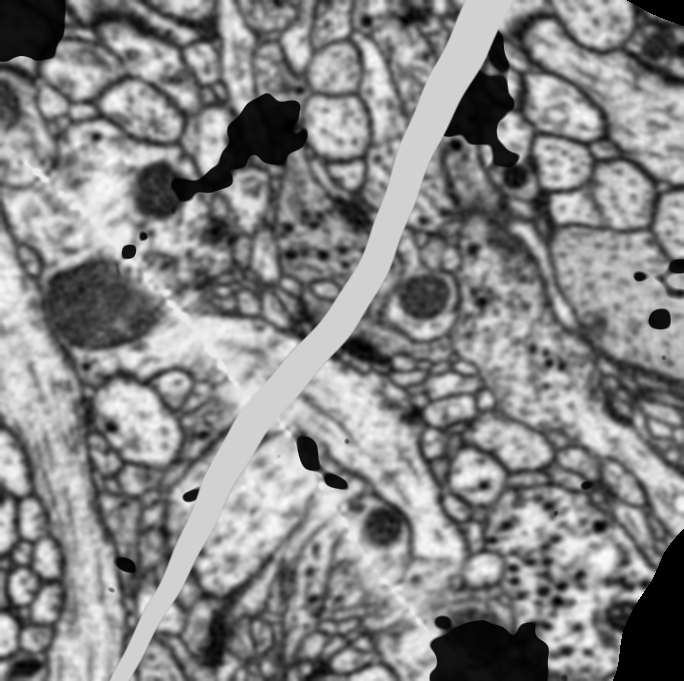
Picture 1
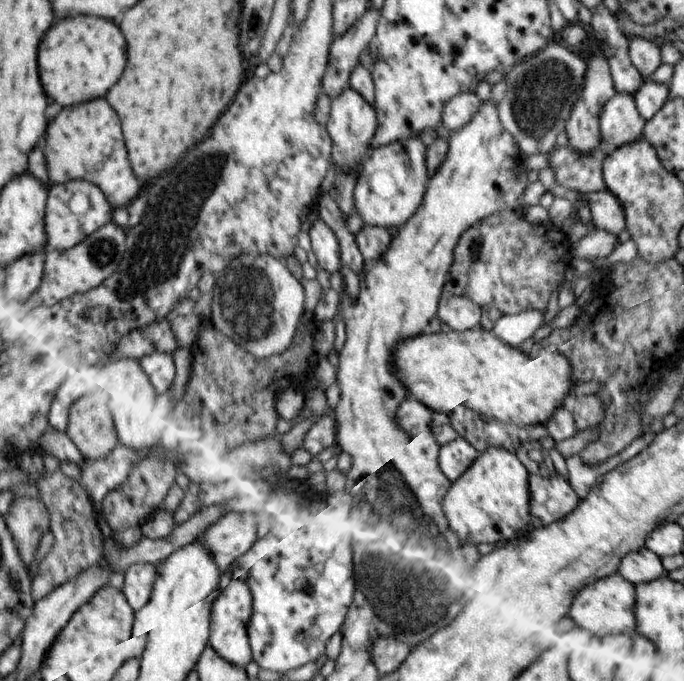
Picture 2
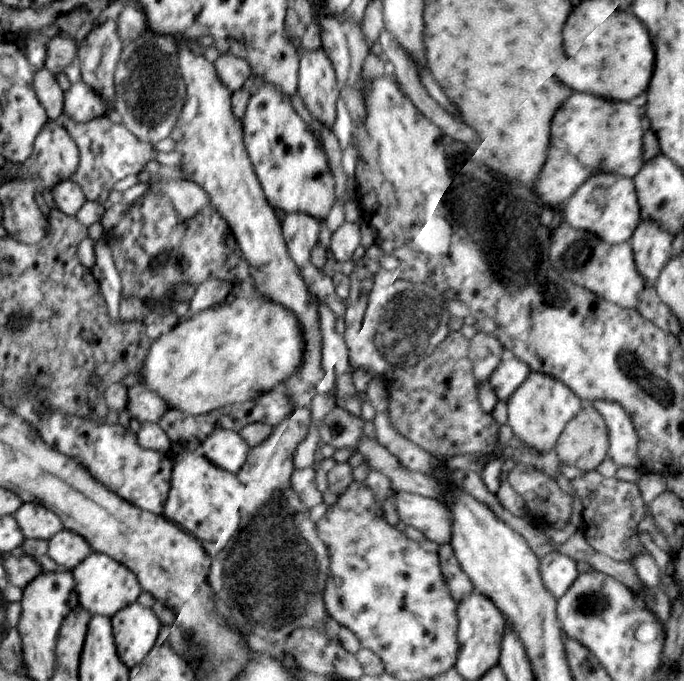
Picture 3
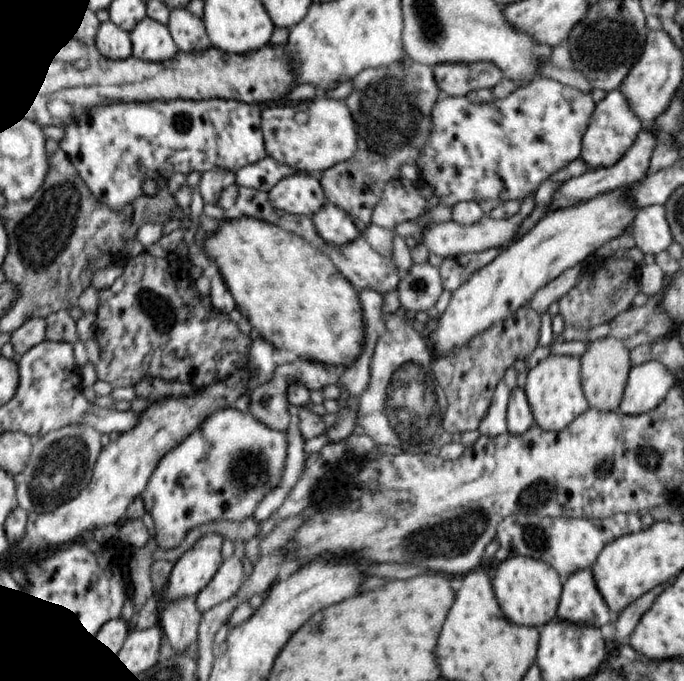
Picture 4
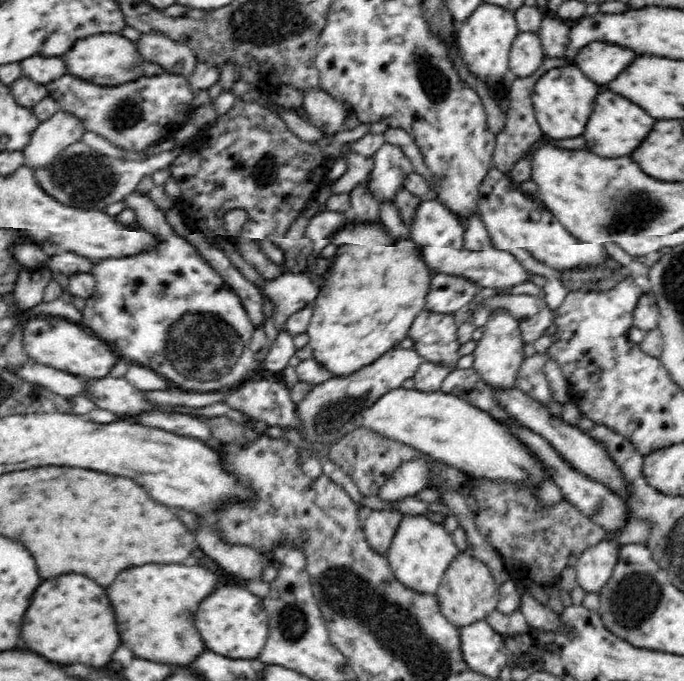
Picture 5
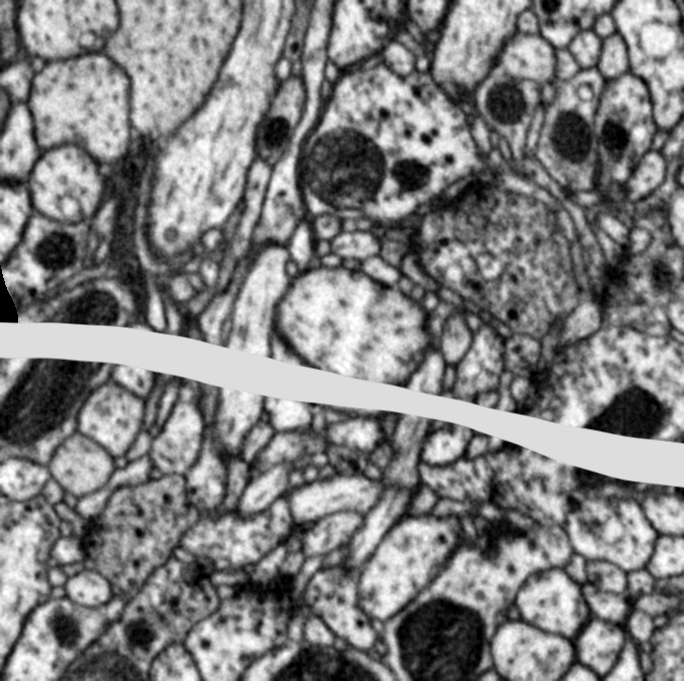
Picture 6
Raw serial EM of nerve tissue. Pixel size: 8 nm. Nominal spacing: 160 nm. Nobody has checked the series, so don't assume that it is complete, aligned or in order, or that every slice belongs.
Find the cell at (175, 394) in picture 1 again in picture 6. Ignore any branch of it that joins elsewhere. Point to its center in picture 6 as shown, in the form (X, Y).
(448, 445)

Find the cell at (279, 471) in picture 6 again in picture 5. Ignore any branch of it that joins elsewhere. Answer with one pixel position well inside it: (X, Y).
(578, 447)

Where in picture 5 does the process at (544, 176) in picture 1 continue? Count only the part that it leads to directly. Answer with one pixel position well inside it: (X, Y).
(234, 621)

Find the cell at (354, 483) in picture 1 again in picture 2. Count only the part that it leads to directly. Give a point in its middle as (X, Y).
(460, 313)

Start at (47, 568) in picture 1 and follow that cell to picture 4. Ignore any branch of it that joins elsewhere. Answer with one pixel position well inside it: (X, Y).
(151, 40)

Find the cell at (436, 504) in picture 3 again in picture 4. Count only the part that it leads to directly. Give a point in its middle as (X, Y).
(450, 238)

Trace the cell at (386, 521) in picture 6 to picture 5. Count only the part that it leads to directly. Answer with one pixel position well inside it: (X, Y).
(493, 268)

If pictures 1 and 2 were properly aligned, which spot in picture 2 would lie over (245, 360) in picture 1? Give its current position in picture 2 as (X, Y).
(393, 405)

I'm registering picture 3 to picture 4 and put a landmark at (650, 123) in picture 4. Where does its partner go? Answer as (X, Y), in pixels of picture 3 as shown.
(518, 677)

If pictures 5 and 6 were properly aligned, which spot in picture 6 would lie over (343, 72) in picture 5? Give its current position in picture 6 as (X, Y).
(607, 352)

